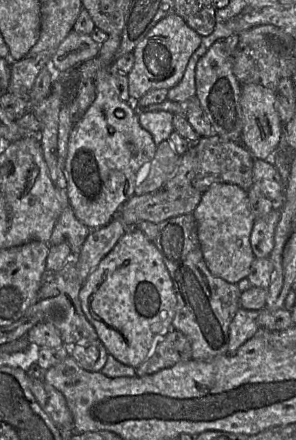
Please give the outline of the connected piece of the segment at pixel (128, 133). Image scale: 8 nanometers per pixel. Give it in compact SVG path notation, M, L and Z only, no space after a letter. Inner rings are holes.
M111 34L100 46L99 57L102 60L103 68L97 72L96 76L96 99L82 118L74 123L68 141L65 168L69 207L72 208L77 219L90 229L107 225L118 215L122 204L133 195L136 195L134 186L138 174L141 177L144 170L143 165L153 159L157 148L152 135L141 126L138 117L139 113L129 103L122 101L116 92L112 64L120 43L121 35Z

